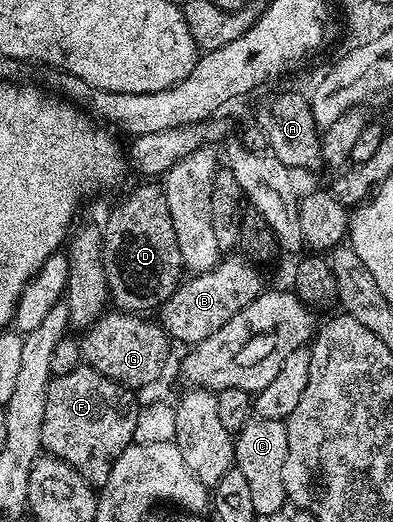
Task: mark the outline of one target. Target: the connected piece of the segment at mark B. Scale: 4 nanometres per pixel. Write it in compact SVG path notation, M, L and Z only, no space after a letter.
M245 255L223 256L216 267L187 276L175 293L157 310L157 320L175 342L183 341L186 347L197 345L199 341L220 331L220 327L224 327L224 323L228 323L236 311L248 307L252 299L262 294L264 284L258 269L261 268Z

